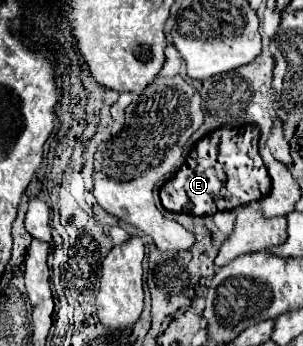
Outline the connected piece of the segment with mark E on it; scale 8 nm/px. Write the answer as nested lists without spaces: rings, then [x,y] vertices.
[[[258,126],[220,128],[204,136],[188,154],[184,166],[160,188],[162,206],[170,212],[186,212],[194,216],[212,216],[222,210],[260,200],[270,190],[270,176],[258,154]]]

